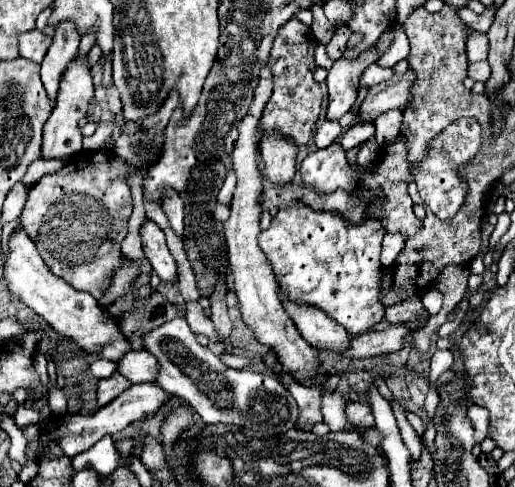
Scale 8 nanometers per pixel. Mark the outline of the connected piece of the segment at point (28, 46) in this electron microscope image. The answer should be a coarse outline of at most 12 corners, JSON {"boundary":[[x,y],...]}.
{"boundary":[[20,34],[20,56],[42,64],[52,36]]}

